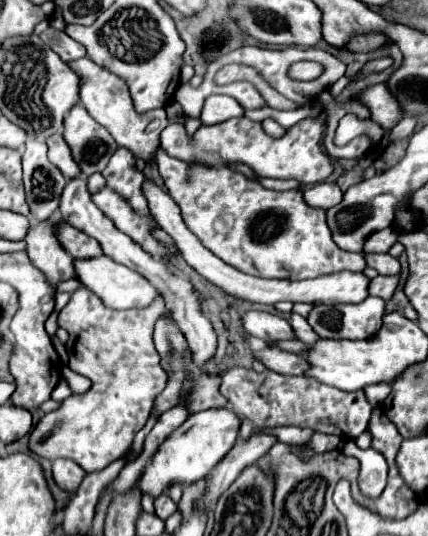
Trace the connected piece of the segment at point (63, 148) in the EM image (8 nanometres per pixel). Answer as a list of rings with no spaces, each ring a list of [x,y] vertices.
[[[61,132],[53,134],[47,140],[47,144],[49,144],[49,160],[63,172],[63,176],[69,178],[69,180],[71,178],[79,178],[81,176],[81,168],[73,160],[73,156],[69,152],[69,146],[63,140],[63,134]]]

